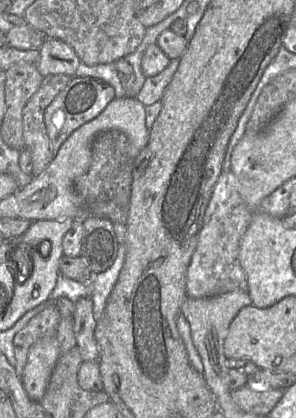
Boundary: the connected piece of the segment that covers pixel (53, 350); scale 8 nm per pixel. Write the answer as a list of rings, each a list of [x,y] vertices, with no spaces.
[[[56,334],[39,338],[29,349],[27,362],[20,378],[32,400],[40,402],[44,397],[50,377],[61,355]]]

